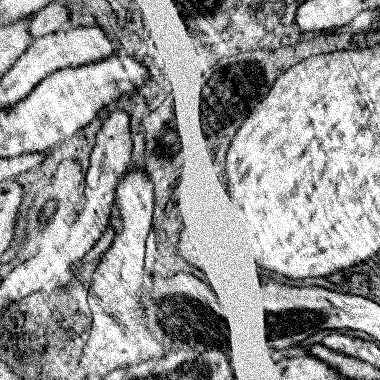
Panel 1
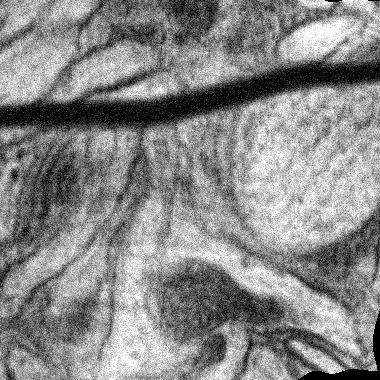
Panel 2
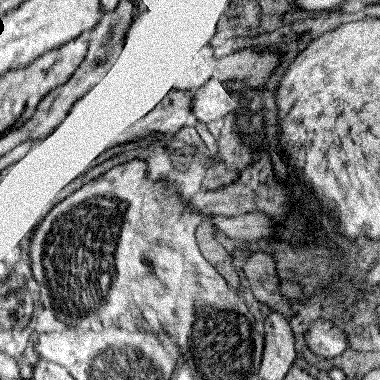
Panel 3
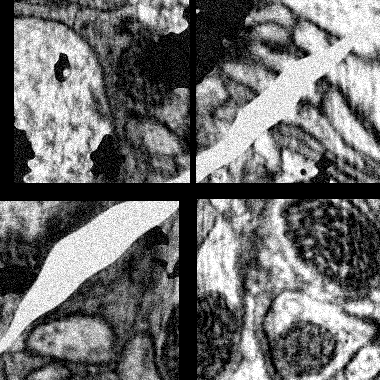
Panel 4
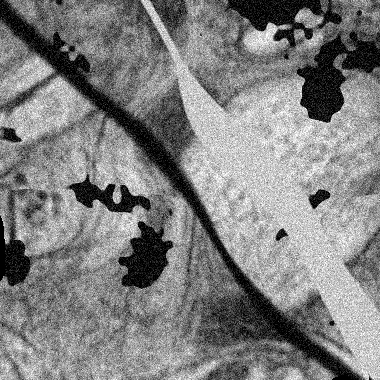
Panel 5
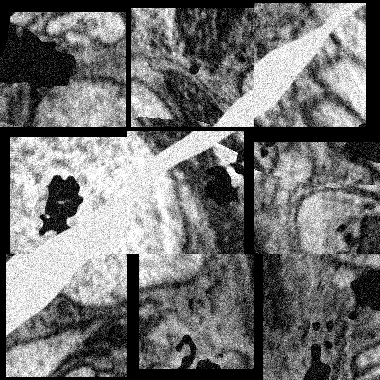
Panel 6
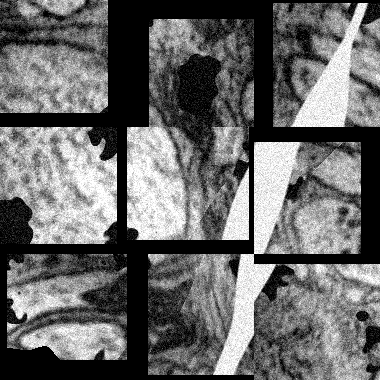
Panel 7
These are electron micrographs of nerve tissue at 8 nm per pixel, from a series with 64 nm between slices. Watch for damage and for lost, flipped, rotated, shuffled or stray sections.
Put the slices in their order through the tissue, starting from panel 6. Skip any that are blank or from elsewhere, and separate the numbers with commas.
6, 7, 5, 1, 2, 4, 3

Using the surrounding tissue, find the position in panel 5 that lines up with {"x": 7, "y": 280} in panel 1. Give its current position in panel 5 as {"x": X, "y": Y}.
{"x": 59, "y": 270}

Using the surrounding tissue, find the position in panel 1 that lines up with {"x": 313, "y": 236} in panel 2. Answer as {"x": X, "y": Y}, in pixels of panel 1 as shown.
{"x": 328, "y": 256}

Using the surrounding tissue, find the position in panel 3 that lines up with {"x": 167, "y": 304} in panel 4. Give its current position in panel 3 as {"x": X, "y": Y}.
{"x": 251, "y": 306}

